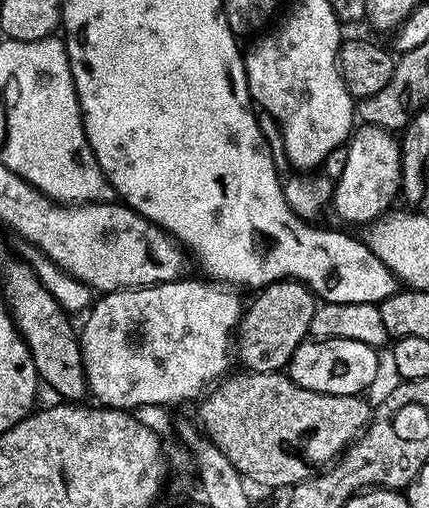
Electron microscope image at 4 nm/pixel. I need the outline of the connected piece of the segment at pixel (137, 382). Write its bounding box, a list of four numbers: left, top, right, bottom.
[80,280,244,411]

